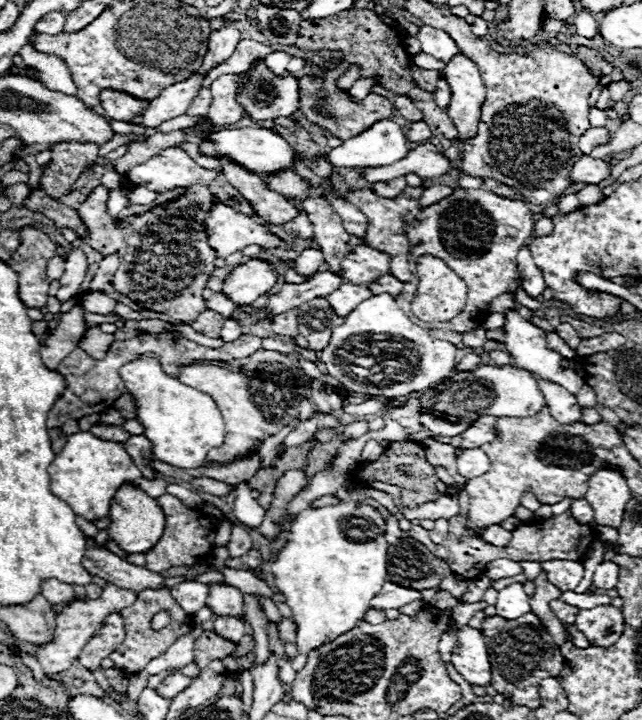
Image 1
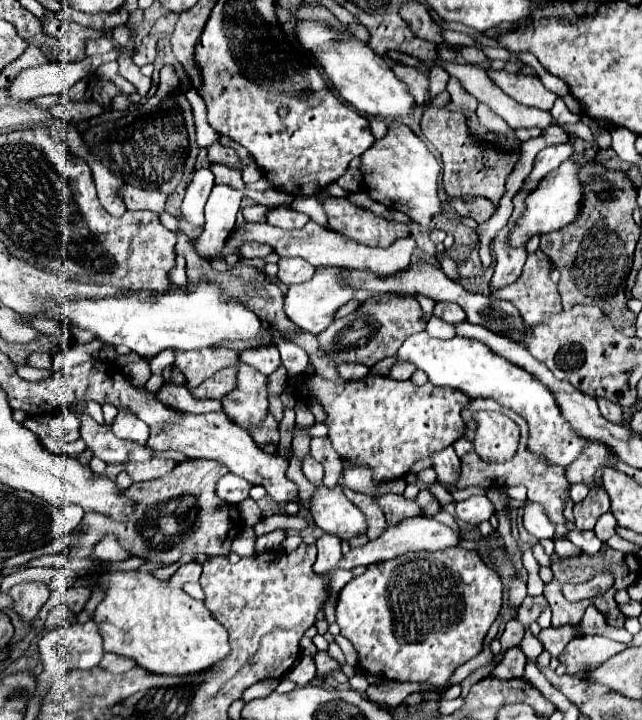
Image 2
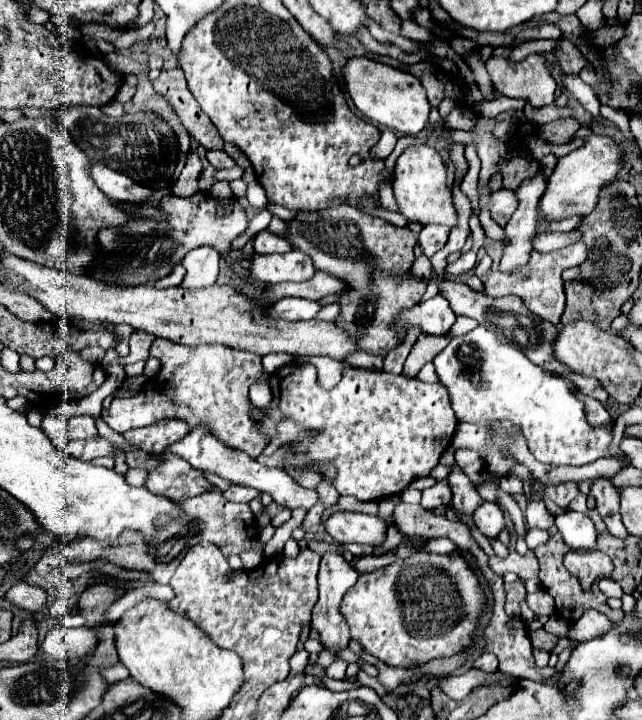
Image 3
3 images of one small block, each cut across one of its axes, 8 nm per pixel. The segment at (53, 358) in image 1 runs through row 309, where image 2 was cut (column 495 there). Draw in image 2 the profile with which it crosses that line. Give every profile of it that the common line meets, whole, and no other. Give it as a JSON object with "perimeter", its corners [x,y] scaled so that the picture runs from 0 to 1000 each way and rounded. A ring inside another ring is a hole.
{"perimeter":[[[760,97],[760,103],[785,125],[785,131],[791,131],[794,136],[801,136],[804,142],[810,142],[816,147],[854,156],[854,153],[860,153],[863,139],[869,136],[863,128],[847,122],[847,117],[838,111],[838,106],[794,103],[785,97],[776,97],[776,100]]]}

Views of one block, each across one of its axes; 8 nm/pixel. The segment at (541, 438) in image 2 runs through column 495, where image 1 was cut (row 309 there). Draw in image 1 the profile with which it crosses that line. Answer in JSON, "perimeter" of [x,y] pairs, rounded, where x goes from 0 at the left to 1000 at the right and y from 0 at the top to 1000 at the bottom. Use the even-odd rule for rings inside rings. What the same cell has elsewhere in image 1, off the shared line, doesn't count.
{"perimeter":[[[598,406],[561,419],[536,442],[533,453],[517,456],[514,478],[498,489],[495,497],[508,506],[511,519],[530,528],[548,544],[595,547],[614,556],[632,556],[629,550],[639,544],[673,539],[676,533],[701,525],[707,492],[707,478],[698,478],[695,472],[676,472],[660,456],[642,450],[620,428],[617,417]],[[539,489],[548,492],[551,503],[536,497]],[[558,497],[567,503],[555,503]]]}

